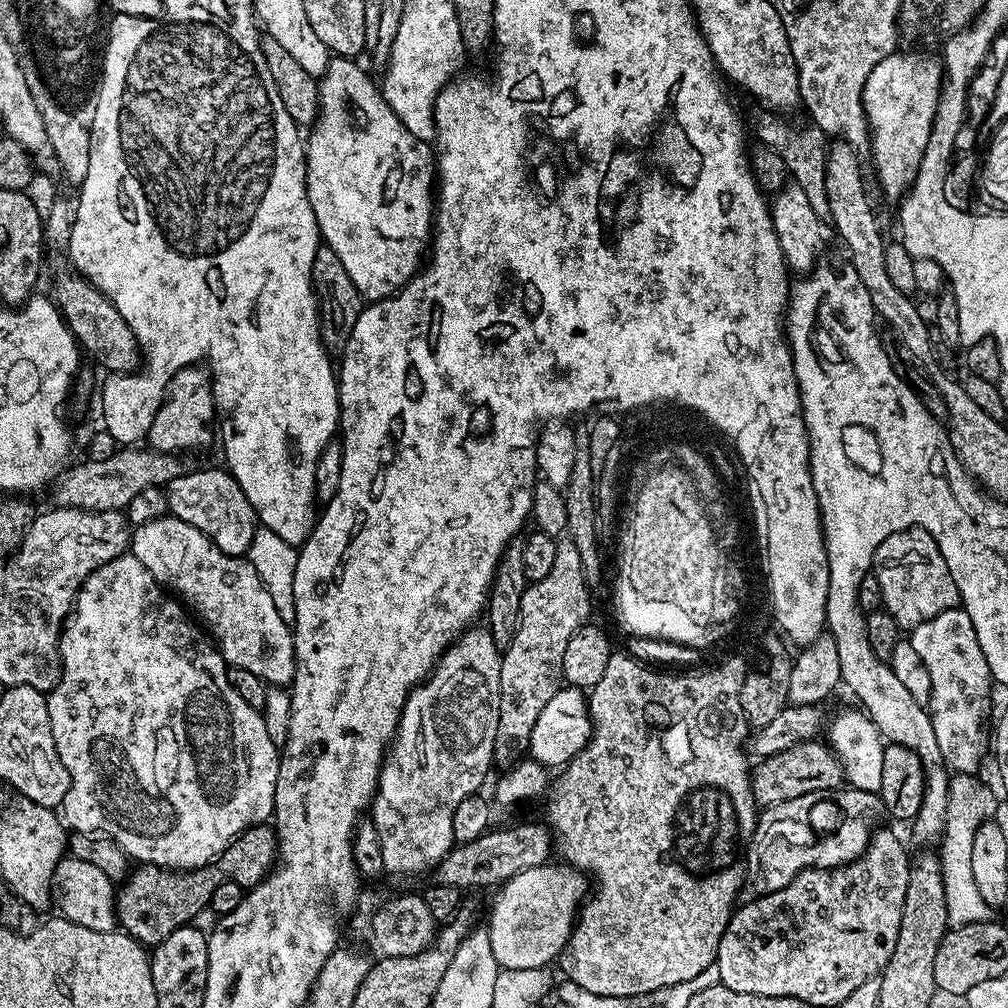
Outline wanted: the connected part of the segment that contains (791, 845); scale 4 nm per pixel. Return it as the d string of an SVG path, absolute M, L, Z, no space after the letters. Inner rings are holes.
M875 792L859 793L860 800L852 800L844 808L844 817L840 820L840 825L836 828L836 836L844 843L844 849L832 848L836 844L836 840L832 836L828 836L824 840L824 844L828 849L821 854L816 860L816 848L812 843L816 840L816 827L820 824L820 808L816 805L818 802L817 794L806 794L802 798L794 798L793 800L776 804L772 807L765 807L759 813L756 829L752 835L752 840L748 843L747 859L750 861L750 868L756 871L756 896L768 896L772 892L777 892L785 888L791 880L806 868L838 868L845 862L851 862L856 859L858 850L863 849L866 844L866 838L871 837L876 824L880 820L880 816L885 815L884 803L881 802L879 795Z

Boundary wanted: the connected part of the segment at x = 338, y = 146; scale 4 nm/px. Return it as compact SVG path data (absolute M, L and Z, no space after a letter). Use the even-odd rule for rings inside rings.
M332 58L328 61L328 70L319 77L318 87L320 90L320 111L316 117L315 124L311 125L309 134L306 136L306 147L304 150L304 165L306 166L306 194L314 210L314 218L320 227L323 243L338 254L342 266L346 266L346 274L350 274L350 282L360 291L365 301L375 302L386 300L400 291L404 285L411 282L412 277L421 271L426 260L426 253L430 248L430 241L434 236L434 181L436 174L436 157L434 148L427 140L414 138L410 130L398 122L394 110L384 101L384 93L372 82L371 78L356 65L357 61L352 58Z

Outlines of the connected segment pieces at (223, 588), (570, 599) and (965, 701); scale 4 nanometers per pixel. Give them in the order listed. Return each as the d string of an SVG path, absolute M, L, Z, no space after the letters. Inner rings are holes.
M171 514L139 525L131 533L130 552L154 574L157 582L175 593L197 617L200 615L212 627L214 635L220 636L218 651L225 664L232 666L242 662L243 667L258 674L258 678L276 686L289 679L294 664L293 629L282 622L282 614L278 614L266 586L262 586L258 570L254 570L247 558L222 554L202 530Z
M571 538L557 539L558 551L554 553L554 566L546 578L529 583L522 594L520 625L514 642L503 649L500 658L500 721L494 742L497 761L515 761L528 752L528 743L536 725L538 714L546 710L546 702L562 686L562 654L570 638L579 628L589 623L588 611L592 600L588 597L590 585L582 570L582 554Z
M957 606L946 610L942 614L938 614L934 618L930 618L930 622L922 622L918 627L911 629L910 639L914 650L918 650L918 658L922 658L922 662L926 662L926 671L930 674L930 698L926 705L931 717L932 725L934 726L934 738L936 739L936 745L938 750L942 750L942 758L945 765L953 773L955 772L968 772L979 773L981 770L980 763L984 760L984 755L989 755L990 752L990 736L984 733L984 719L988 716L988 699L992 696L992 688L994 689L994 681L990 674L990 666L986 662L986 654L982 654L982 646L978 642L978 634L974 634L974 622L970 622L970 614L966 614L963 607Z

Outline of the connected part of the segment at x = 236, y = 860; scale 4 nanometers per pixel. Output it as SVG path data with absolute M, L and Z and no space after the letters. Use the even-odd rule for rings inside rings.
M263 823L245 830L217 860L204 868L173 870L156 864L140 864L129 871L115 893L117 925L140 944L160 944L174 930L191 925L195 921L192 919L211 905L214 890L222 882L234 882L251 890L268 879L277 859L276 829Z

